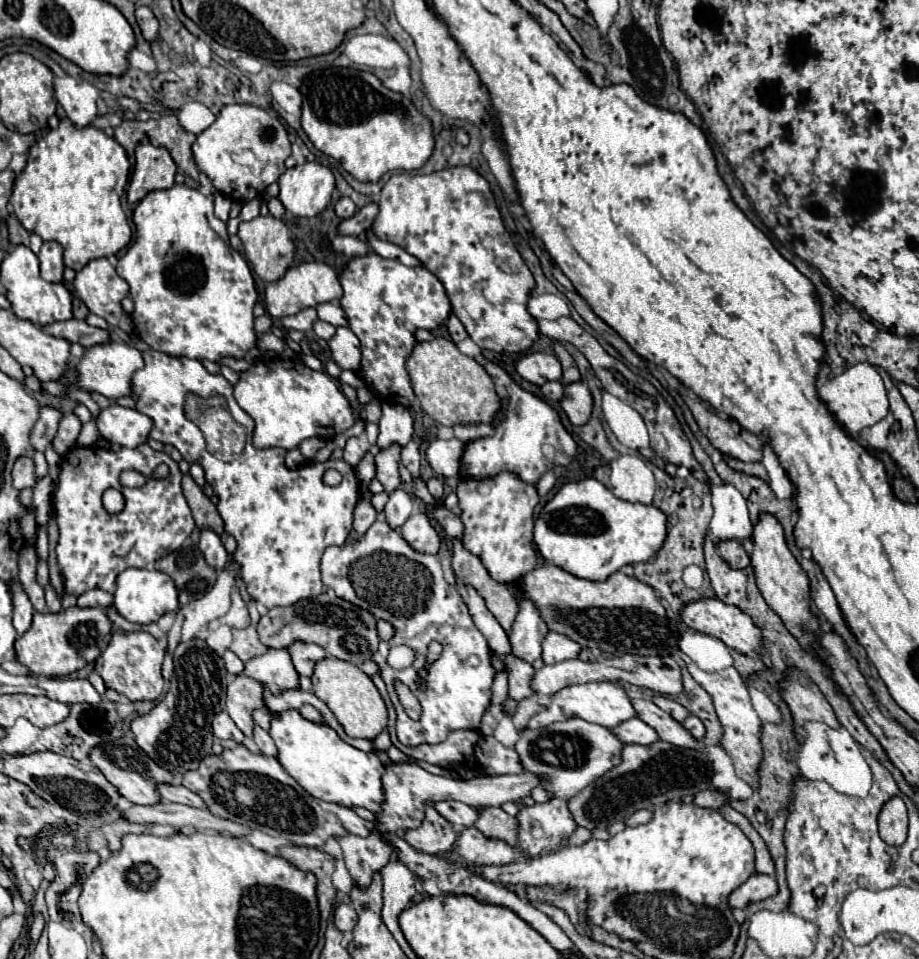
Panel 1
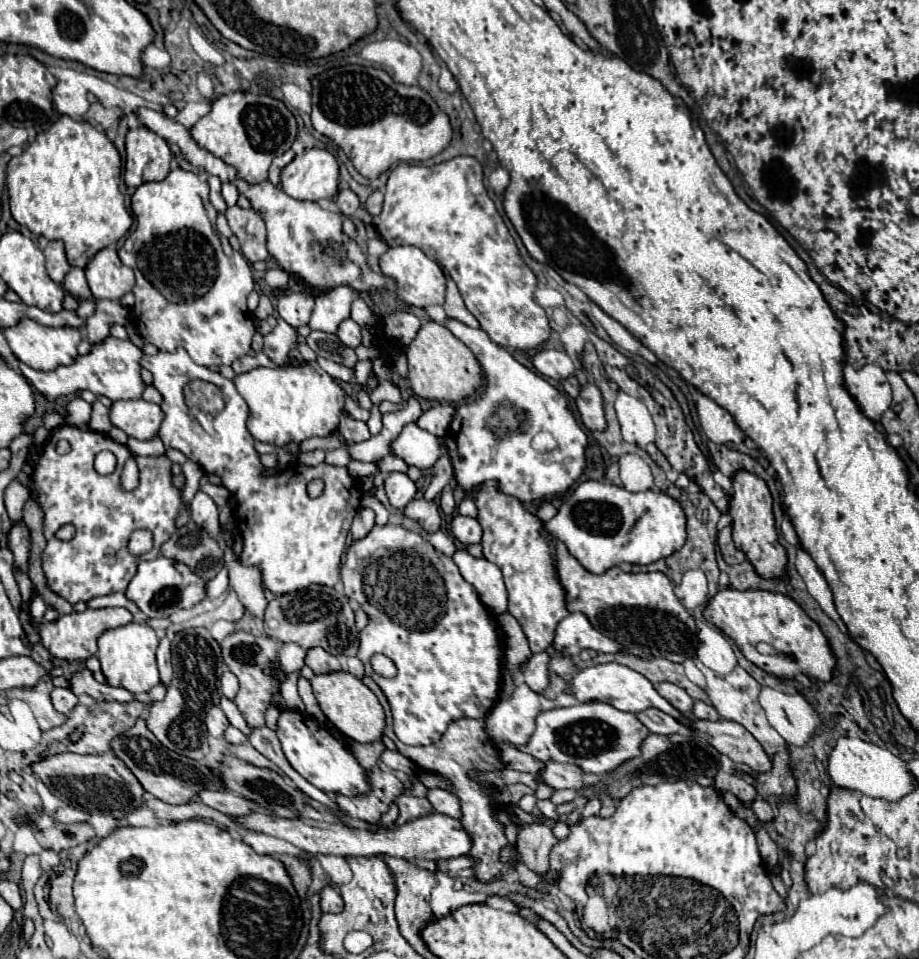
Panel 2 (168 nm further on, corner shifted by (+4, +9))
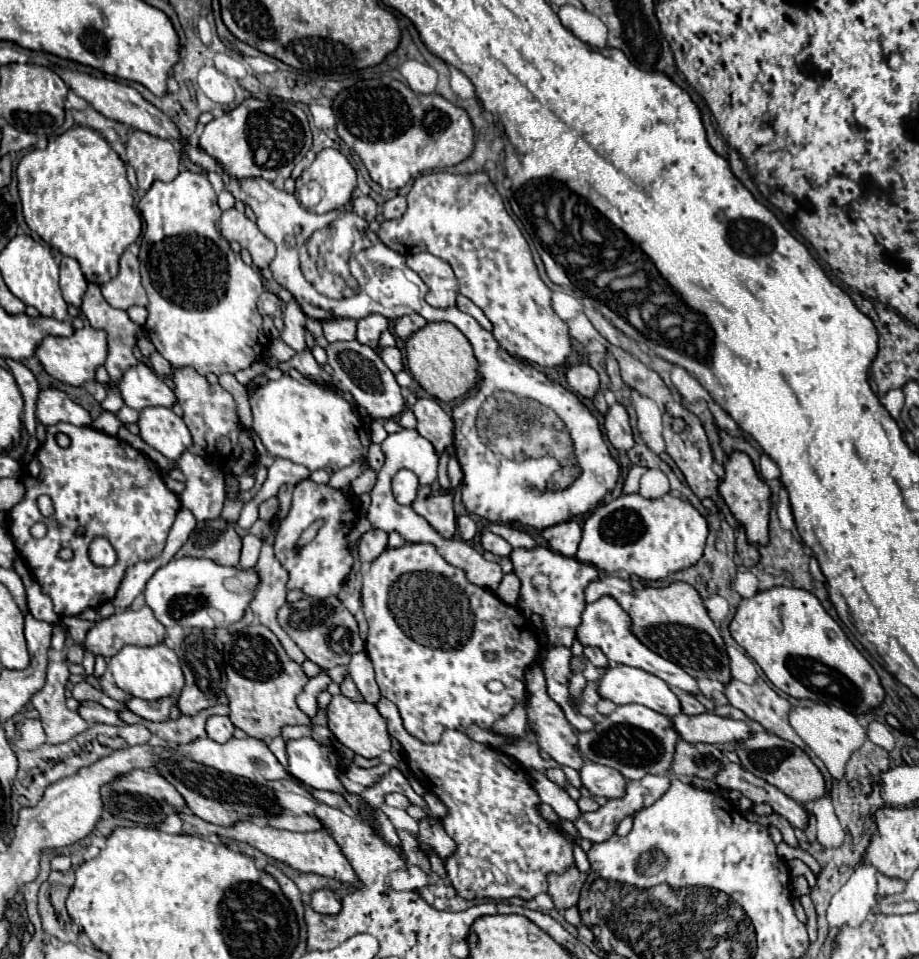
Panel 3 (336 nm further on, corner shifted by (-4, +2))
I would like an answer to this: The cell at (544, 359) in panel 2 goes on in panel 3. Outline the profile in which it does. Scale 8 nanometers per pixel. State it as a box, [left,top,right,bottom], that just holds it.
[566,363,598,399]

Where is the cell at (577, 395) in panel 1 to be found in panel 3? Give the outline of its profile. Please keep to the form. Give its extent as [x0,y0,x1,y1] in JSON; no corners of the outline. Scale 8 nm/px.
[604,403,634,451]

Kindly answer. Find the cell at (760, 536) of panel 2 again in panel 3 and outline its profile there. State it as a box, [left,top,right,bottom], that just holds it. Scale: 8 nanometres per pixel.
[720,453,770,547]

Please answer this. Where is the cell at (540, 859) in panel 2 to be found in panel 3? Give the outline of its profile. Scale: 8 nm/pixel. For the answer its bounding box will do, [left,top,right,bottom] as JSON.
[548,865,584,909]

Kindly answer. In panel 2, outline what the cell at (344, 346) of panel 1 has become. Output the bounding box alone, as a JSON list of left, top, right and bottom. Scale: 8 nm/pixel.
[338,318,362,349]

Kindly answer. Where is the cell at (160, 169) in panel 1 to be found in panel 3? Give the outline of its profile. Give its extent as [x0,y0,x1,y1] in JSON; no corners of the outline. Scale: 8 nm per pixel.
[128,131,180,191]

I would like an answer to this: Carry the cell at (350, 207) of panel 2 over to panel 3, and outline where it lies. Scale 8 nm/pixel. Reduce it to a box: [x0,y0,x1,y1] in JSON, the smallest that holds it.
[352,195,376,221]

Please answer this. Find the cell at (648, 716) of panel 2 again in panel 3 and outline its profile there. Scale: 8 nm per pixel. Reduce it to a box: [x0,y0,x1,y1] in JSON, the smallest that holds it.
[672,713,750,745]

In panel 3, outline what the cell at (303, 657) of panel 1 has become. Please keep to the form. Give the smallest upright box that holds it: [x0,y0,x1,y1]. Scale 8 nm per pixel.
[340,675,362,701]

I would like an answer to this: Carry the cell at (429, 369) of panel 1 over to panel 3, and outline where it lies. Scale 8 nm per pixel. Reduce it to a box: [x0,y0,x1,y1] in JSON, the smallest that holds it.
[406,323,478,401]

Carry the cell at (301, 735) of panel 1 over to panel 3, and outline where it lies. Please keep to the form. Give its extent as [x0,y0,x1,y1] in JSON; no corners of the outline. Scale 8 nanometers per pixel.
[286,737,346,793]

